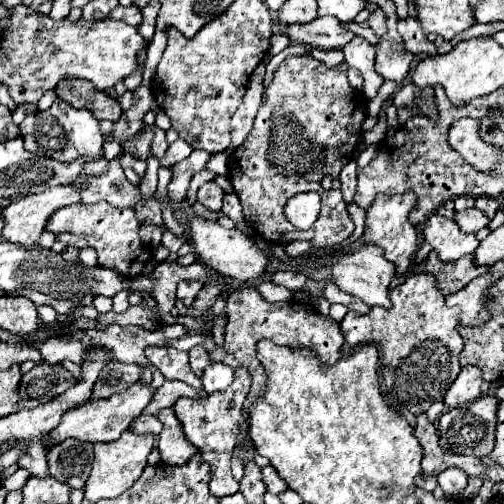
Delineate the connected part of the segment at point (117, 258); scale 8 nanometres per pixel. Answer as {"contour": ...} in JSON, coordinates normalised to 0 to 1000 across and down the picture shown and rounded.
{"contour":[[[190,401],[190,405],[147,405],[147,409],[127,409],[115,421],[99,429],[91,440],[91,456],[103,464],[115,460],[147,460],[163,464],[175,476],[175,488],[183,488],[194,500],[194,524],[214,528],[230,536],[234,544],[250,544],[256,552],[288,546],[286,532],[302,512],[302,504],[290,496],[302,496],[298,490],[282,488],[274,472],[274,452],[278,440],[266,429],[262,413],[234,417],[222,413],[214,401]]]}

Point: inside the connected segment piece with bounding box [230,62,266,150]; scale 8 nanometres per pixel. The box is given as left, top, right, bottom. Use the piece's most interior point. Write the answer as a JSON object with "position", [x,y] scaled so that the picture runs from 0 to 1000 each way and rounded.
{"position":[478,246]}

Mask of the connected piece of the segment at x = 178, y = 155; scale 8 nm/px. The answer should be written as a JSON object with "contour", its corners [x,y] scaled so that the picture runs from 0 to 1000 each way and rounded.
{"contour":[[[353,274],[345,286],[337,286],[333,313],[325,313],[325,317],[329,317],[329,325],[349,325],[349,321],[365,317],[377,302],[381,302],[381,290],[369,286],[361,274]]]}

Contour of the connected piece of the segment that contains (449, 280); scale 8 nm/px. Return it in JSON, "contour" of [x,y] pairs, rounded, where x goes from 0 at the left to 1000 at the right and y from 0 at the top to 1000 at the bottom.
{"contour":[[[853,500],[853,508],[837,524],[837,540],[857,544],[865,552],[865,560],[869,560],[873,579],[881,587],[889,587],[889,583],[901,583],[901,579],[917,575],[944,548],[968,540],[968,528],[960,528],[960,532],[937,532],[937,512],[933,508],[921,508],[921,512],[905,516],[901,524],[881,524],[865,508],[865,500]]]}

